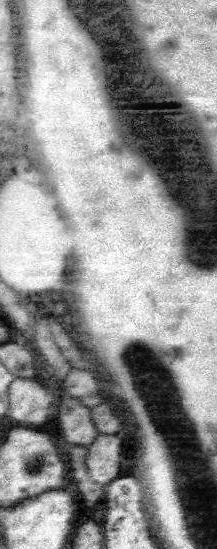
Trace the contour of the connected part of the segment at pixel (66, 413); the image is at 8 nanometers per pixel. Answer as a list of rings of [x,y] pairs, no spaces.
[[[63,395],[56,417],[57,426],[69,444],[88,447],[98,435],[90,417],[90,408],[77,398]]]

